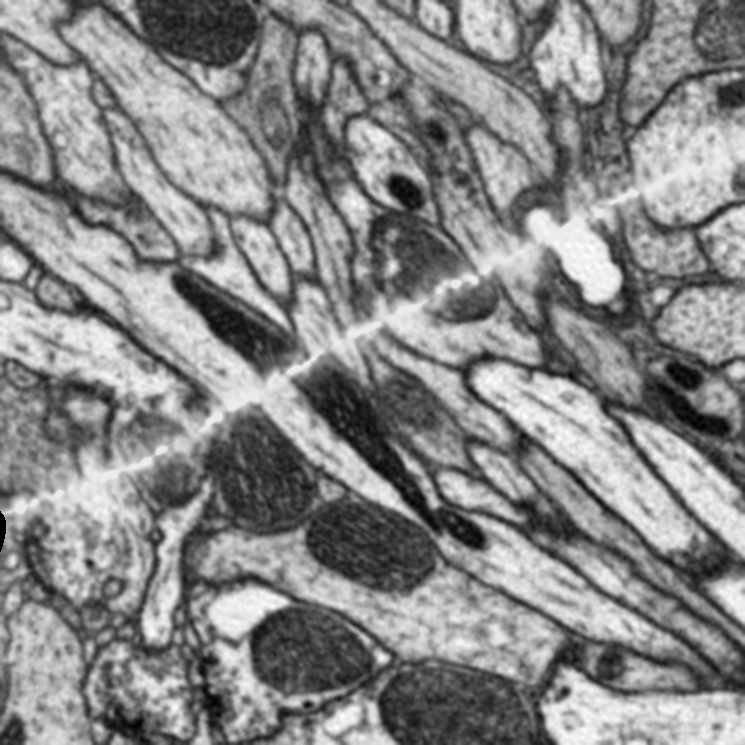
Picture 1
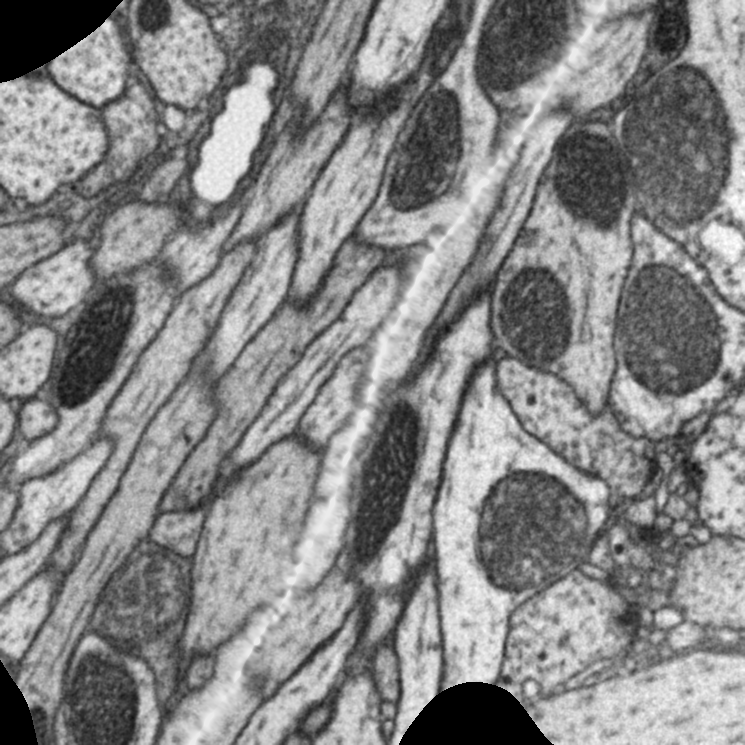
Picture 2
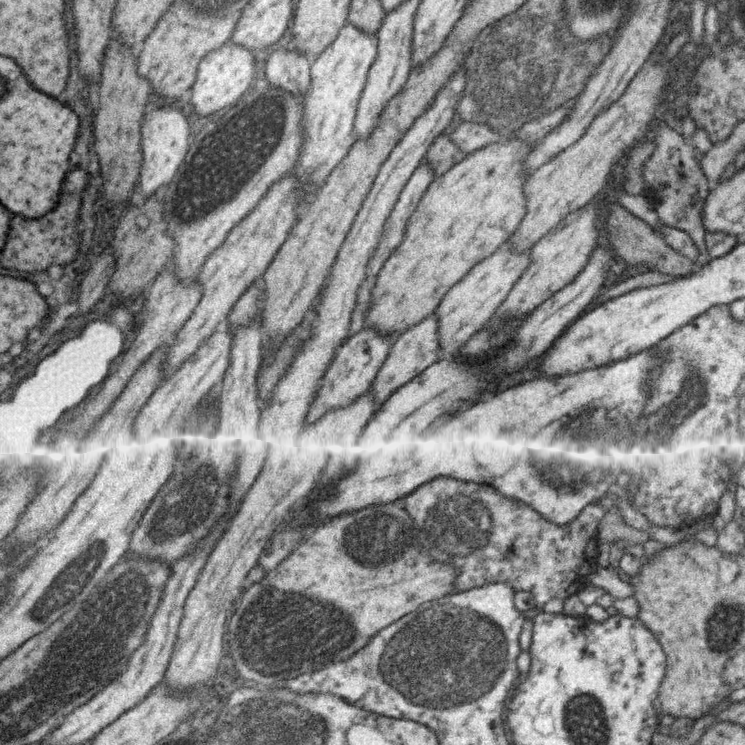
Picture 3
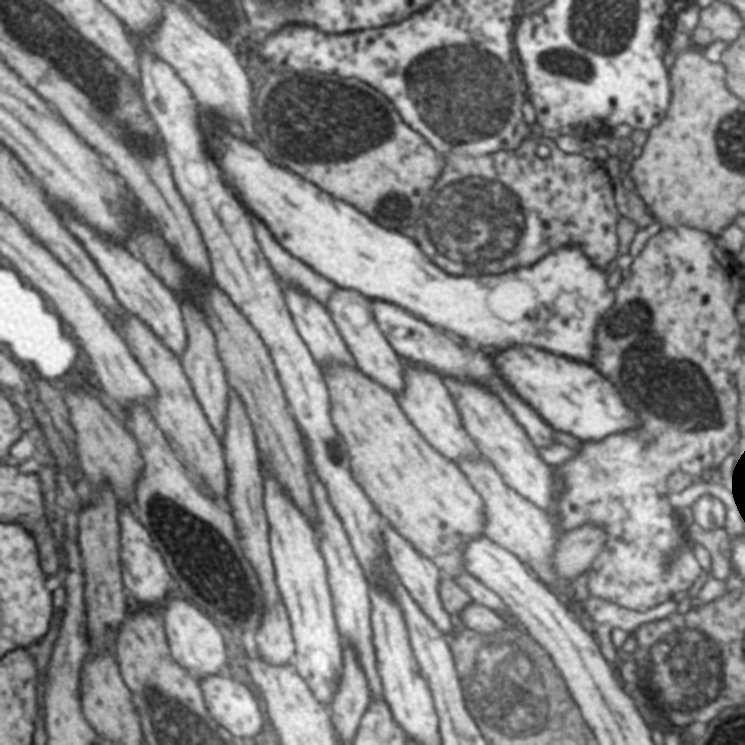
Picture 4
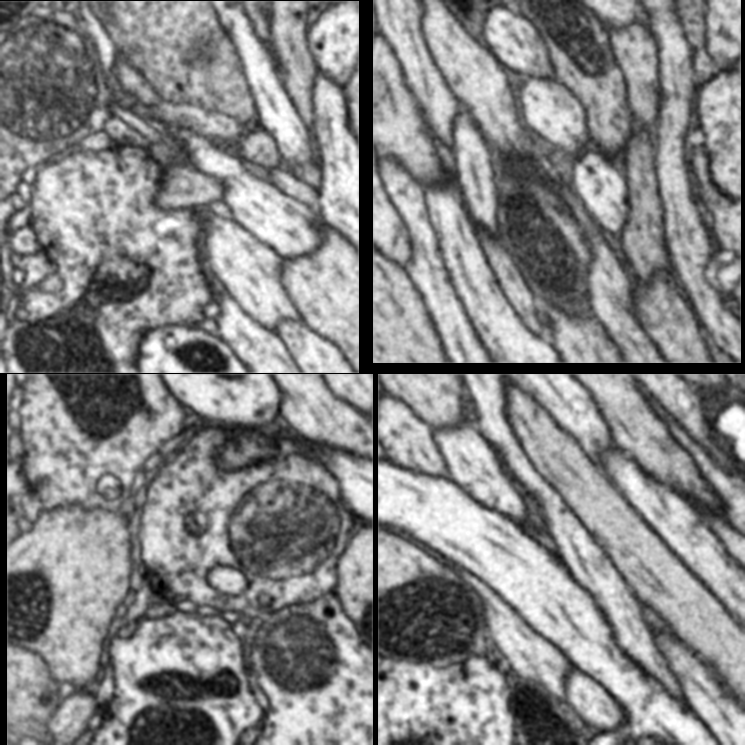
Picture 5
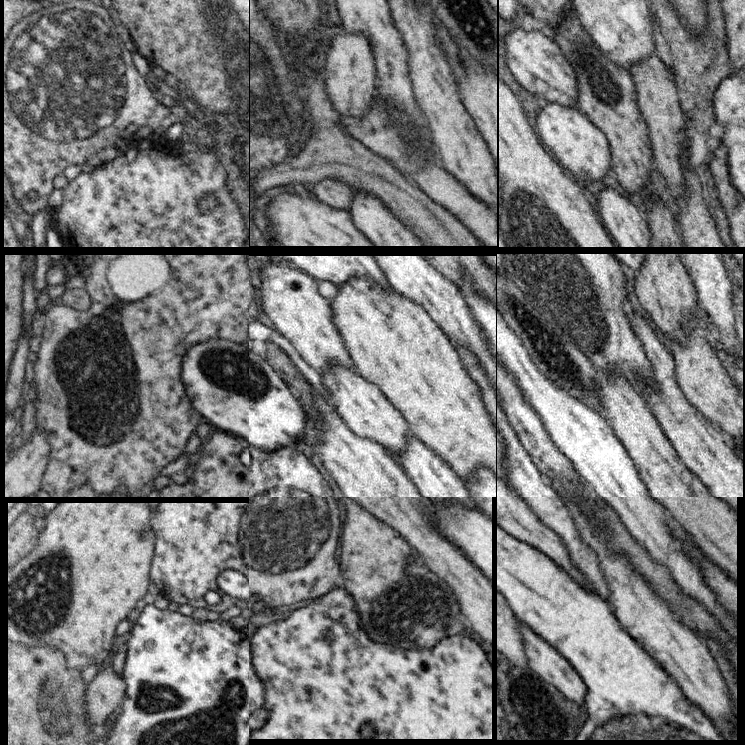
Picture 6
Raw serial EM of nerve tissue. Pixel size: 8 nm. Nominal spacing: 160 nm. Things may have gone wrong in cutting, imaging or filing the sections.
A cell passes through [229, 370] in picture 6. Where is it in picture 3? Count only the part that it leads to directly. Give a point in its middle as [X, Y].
[639, 320]

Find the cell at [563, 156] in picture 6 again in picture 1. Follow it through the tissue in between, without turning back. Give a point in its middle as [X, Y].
[486, 23]

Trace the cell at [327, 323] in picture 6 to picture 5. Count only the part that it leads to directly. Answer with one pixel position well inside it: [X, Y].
[251, 272]

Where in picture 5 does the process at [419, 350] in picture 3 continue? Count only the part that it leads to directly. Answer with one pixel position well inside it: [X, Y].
[409, 444]

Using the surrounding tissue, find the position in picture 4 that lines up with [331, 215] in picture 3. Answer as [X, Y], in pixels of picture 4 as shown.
[321, 529]

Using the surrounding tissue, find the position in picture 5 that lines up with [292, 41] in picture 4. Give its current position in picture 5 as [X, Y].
[467, 703]

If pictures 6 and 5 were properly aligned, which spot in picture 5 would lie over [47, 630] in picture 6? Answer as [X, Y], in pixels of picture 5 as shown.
[46, 626]

